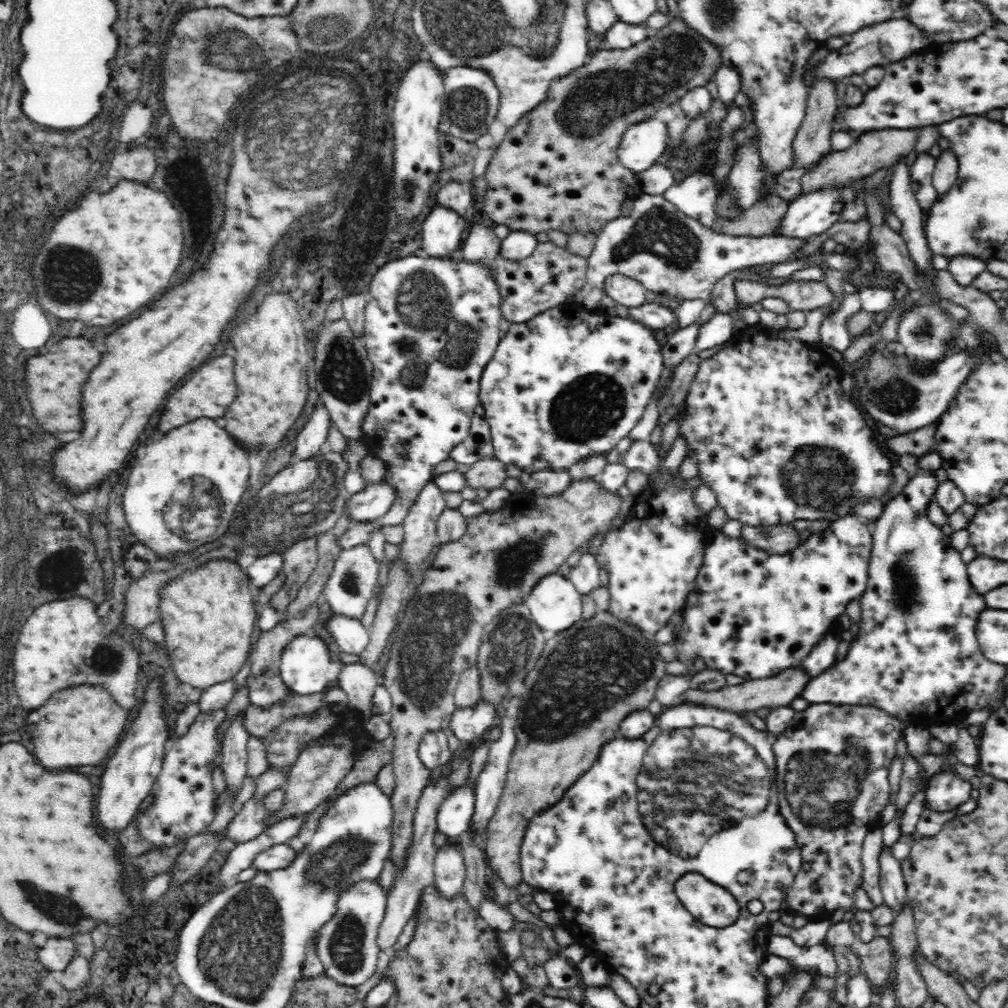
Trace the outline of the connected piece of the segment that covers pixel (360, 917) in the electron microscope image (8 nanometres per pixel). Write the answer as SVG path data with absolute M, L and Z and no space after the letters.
M378 878L375 881L359 881L337 897L337 912L320 928L315 951L323 962L324 975L353 988L366 982L376 972L376 960L381 952L377 948L377 937L385 917L387 892Z

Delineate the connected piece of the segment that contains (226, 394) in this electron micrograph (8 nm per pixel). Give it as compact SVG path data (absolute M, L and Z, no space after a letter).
M230 356L212 358L206 364L202 364L196 372L192 372L188 376L188 380L184 380L180 384L180 388L176 388L168 396L158 428L162 432L170 432L170 430L174 430L174 426L184 426L186 422L192 422L194 418L204 418L204 416L222 418L226 412L226 406L230 406L230 402L234 402L234 390L236 390L234 358L230 358Z

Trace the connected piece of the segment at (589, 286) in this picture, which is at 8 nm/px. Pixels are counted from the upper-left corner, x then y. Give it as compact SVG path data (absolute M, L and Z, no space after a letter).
M641 192L633 197L632 216L622 216L612 222L612 228L602 227L598 232L594 250L587 258L586 282L574 295L575 302L589 312L600 312L601 299L604 294L605 280L613 274L623 274L641 282L652 292L668 292L671 298L682 300L700 299L708 301L714 285L720 278L732 270L748 268L748 266L774 265L794 258L797 252L808 244L808 238L792 238L779 234L761 237L734 236L710 230L697 219L686 216L663 195L652 195Z

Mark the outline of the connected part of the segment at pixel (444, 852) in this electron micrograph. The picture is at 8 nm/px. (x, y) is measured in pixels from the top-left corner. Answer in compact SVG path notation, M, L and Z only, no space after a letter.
M448 844L438 847L434 856L433 886L442 898L453 899L462 894L466 868L461 851Z

